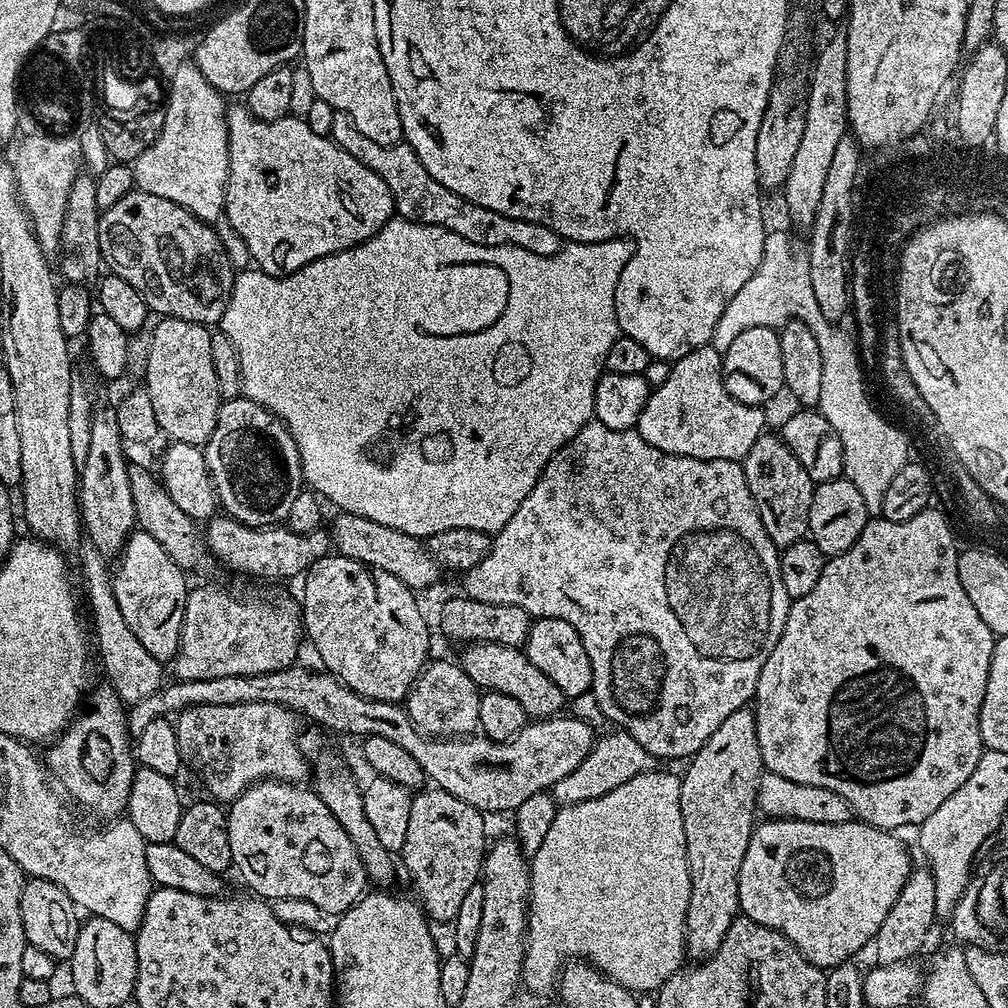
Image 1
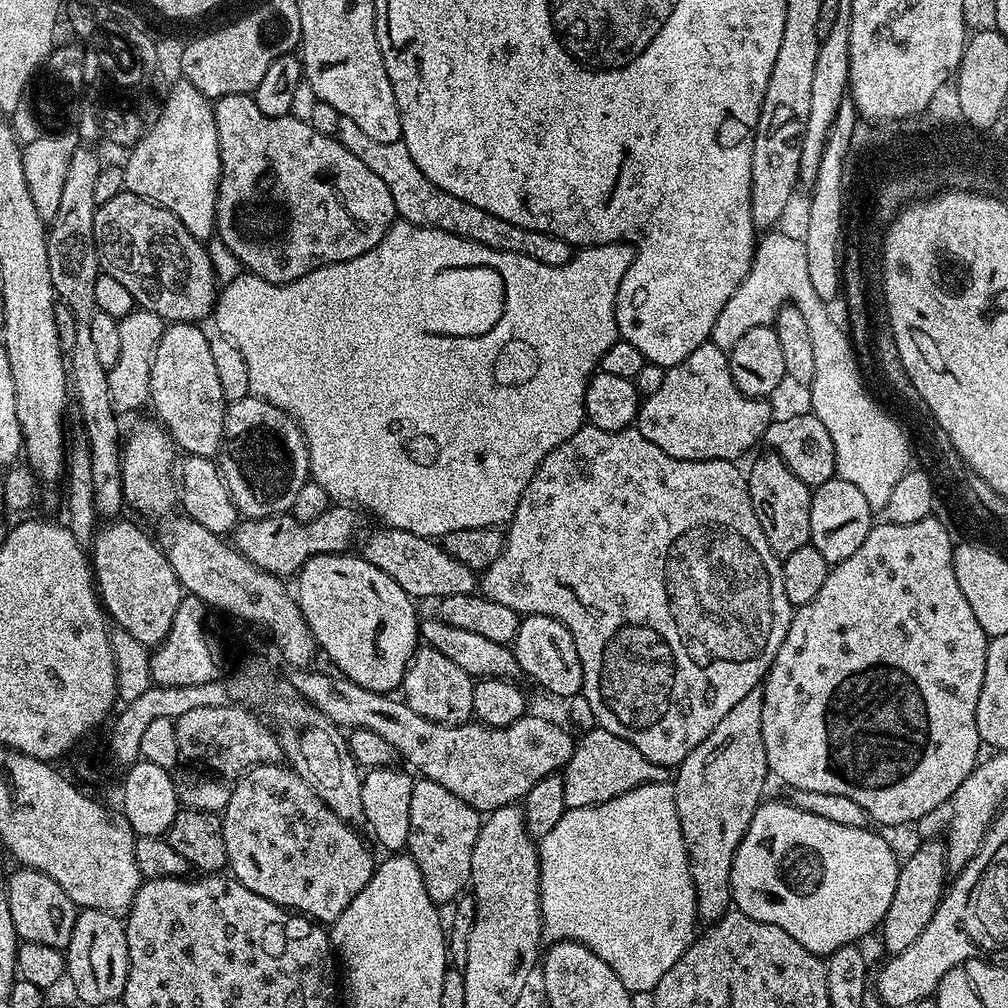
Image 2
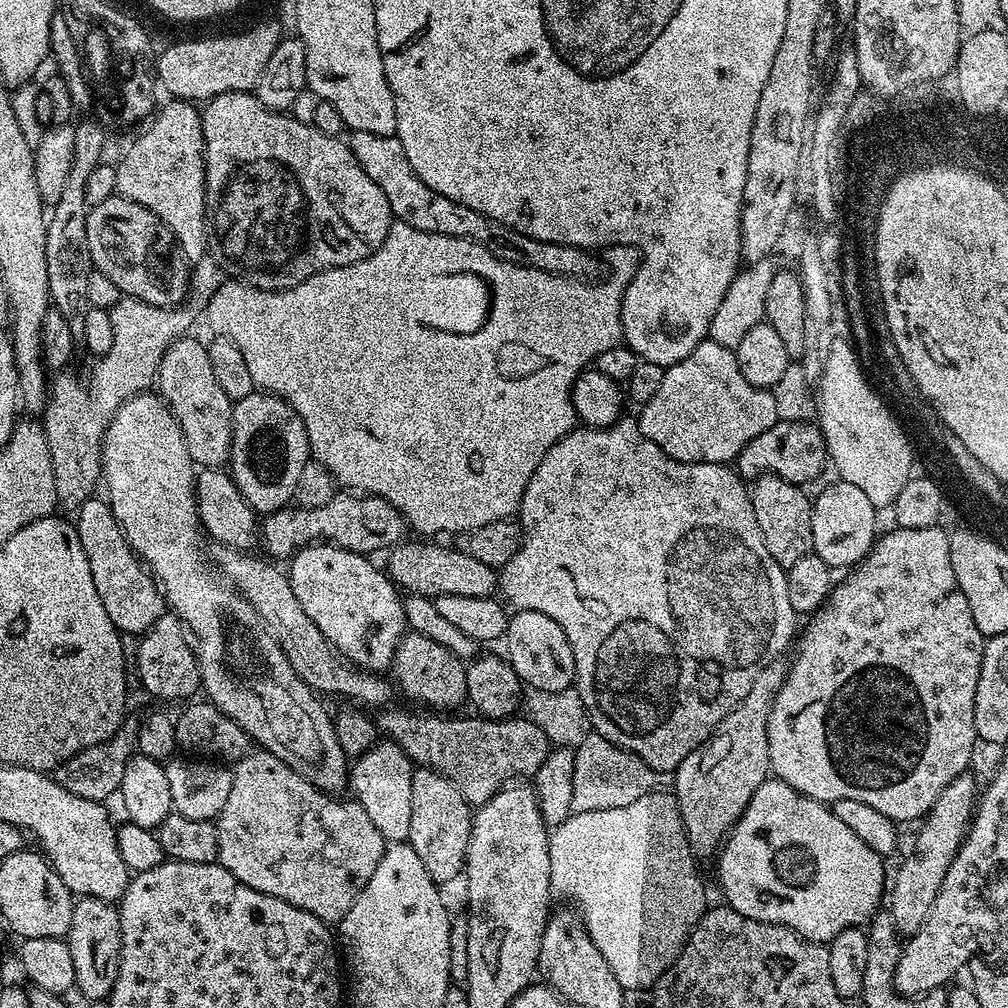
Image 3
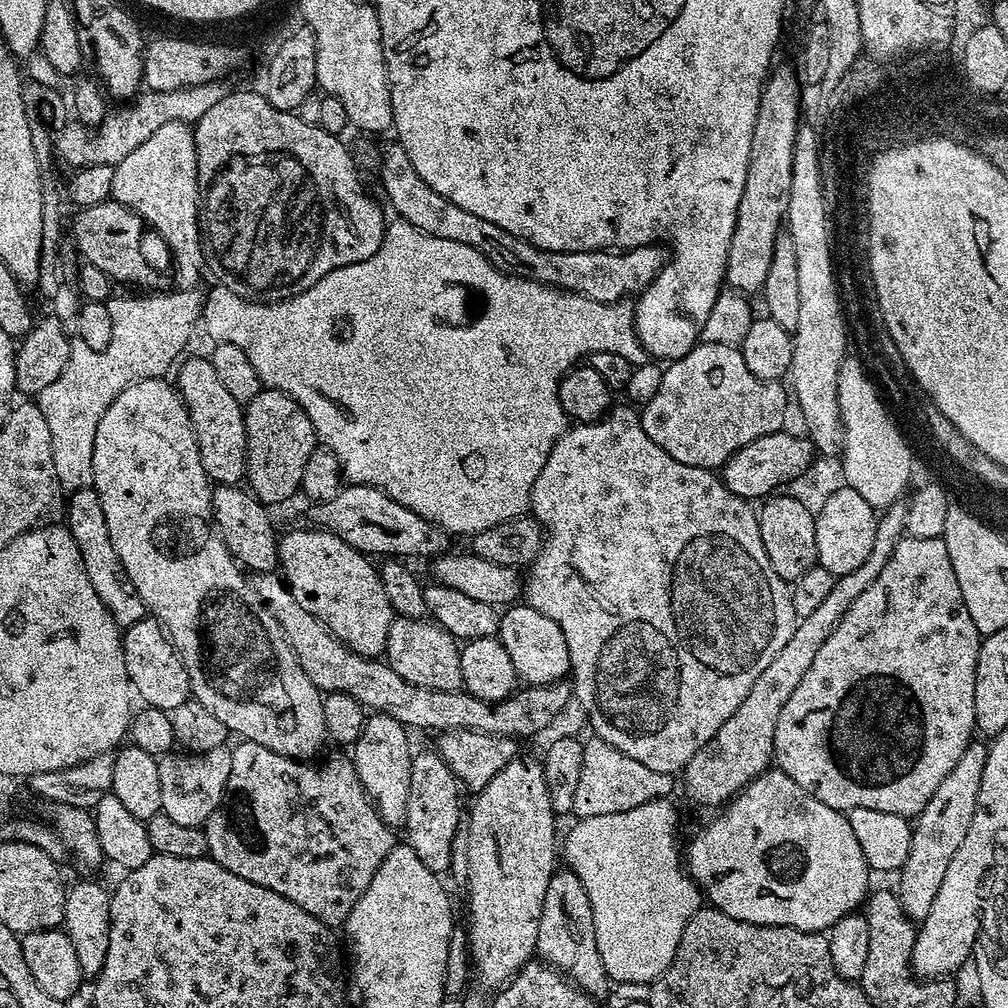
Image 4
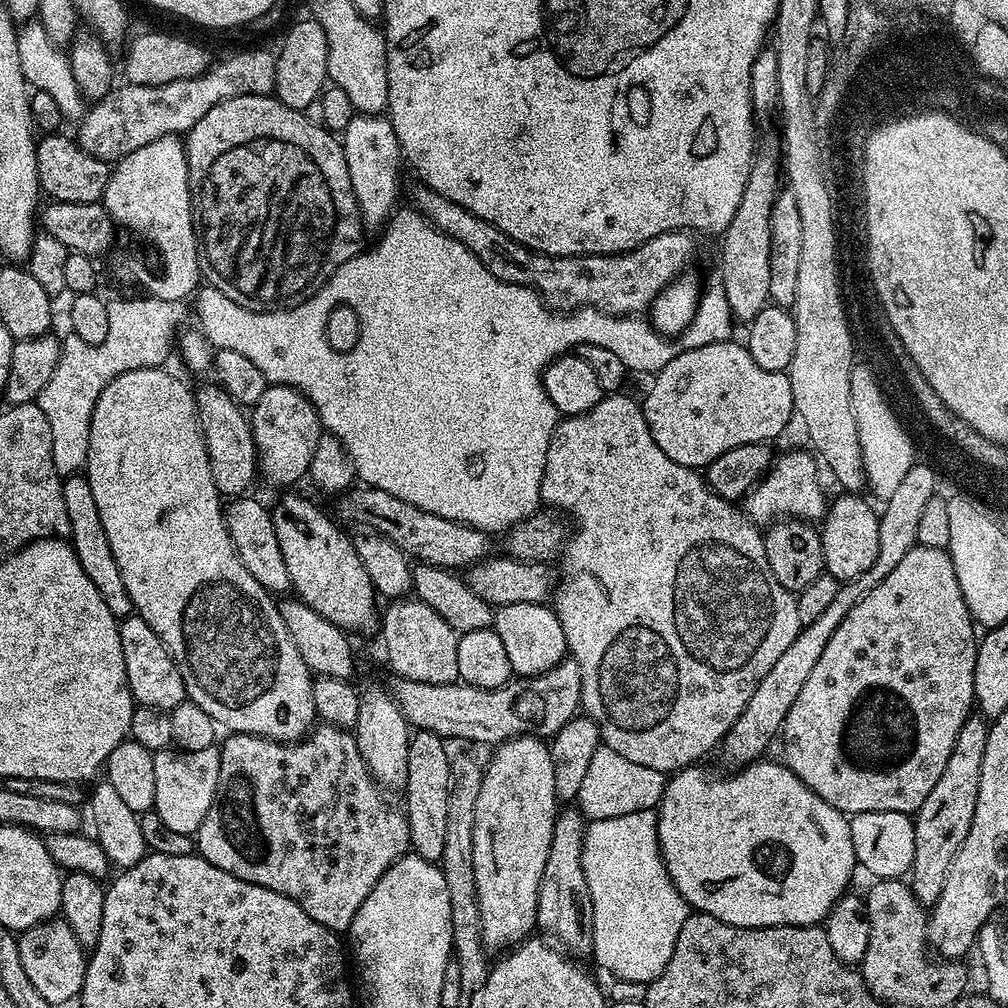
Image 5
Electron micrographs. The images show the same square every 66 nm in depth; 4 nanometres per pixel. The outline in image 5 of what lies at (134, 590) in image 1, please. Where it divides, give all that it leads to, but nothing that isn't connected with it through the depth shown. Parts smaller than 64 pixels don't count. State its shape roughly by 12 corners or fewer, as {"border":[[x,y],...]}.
{"border":[[87,475],[63,481],[72,549],[102,602],[133,615]]}

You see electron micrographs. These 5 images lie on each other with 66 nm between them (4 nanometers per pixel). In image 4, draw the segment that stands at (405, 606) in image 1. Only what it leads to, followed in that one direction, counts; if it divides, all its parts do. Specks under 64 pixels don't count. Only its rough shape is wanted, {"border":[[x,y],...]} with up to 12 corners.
{"border":[[322,528],[278,540],[288,589],[350,650],[383,657],[377,565]]}

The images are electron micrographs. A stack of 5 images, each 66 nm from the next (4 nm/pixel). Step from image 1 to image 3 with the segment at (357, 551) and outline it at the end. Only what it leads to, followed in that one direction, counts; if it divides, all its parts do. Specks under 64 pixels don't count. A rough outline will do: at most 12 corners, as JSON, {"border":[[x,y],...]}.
{"border":[[397,544],[387,575],[429,598],[497,595],[497,569],[455,546]]}

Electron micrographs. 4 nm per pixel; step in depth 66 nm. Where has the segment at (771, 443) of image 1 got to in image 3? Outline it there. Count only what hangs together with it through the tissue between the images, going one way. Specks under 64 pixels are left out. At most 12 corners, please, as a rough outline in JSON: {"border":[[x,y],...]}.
{"border":[[767,474],[750,491],[766,550],[787,570],[812,551],[812,500]]}

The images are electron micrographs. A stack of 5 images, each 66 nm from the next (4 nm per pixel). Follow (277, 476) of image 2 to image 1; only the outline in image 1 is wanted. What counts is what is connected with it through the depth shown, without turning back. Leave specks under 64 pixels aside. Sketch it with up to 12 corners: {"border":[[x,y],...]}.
{"border":[[224,400],[202,451],[219,507],[287,521],[298,446],[273,412]]}

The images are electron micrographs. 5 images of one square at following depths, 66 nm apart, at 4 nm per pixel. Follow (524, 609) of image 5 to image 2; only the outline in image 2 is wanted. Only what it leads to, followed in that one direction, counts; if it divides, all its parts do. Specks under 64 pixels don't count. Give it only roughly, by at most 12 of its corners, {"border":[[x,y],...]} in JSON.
{"border":[[525,615],[516,665],[545,693],[584,686],[574,638],[552,616]]}

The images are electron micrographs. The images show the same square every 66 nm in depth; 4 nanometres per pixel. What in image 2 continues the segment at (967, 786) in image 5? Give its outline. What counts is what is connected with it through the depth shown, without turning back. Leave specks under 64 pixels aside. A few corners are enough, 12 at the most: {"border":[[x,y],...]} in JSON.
{"border":[[945,845],[903,857],[882,925],[888,954],[926,930],[944,896]]}

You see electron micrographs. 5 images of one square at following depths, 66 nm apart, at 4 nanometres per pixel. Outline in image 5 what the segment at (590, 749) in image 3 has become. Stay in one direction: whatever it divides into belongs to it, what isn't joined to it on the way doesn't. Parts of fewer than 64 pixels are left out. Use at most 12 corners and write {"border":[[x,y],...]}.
{"border":[[602,744],[576,799],[587,821],[655,809],[665,773]]}

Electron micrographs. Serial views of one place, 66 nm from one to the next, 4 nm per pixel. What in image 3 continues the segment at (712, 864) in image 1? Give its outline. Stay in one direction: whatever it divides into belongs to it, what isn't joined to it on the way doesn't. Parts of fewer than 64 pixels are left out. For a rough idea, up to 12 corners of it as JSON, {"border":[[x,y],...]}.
{"border":[[788,664],[676,767],[693,856],[715,857],[769,779],[766,726]]}

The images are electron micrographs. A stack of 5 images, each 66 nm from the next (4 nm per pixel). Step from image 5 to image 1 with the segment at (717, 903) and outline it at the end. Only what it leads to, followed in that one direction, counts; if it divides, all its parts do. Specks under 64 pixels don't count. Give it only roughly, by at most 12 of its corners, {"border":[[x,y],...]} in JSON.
{"border":[[765,819],[740,912],[814,966],[875,941],[914,861],[863,822]]}

